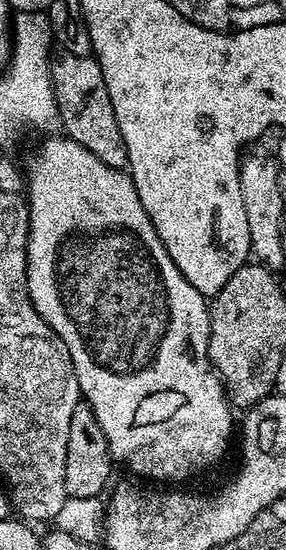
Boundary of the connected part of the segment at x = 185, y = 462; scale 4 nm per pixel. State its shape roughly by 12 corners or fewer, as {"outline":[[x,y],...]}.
{"outline":[[28,164],[28,293],[148,482],[234,436],[210,304],[131,175]]}

